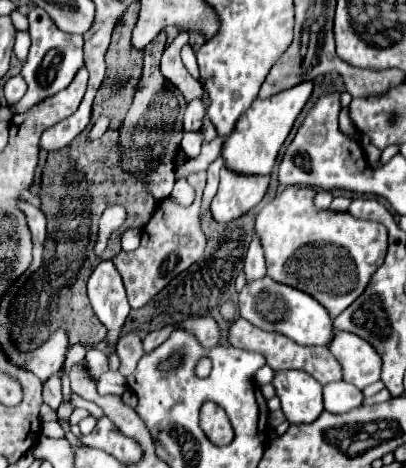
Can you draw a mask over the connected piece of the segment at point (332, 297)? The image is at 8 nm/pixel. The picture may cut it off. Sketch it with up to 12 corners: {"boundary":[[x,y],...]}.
{"boundary":[[282,190],[256,232],[274,282],[334,318],[382,266],[380,222]]}

